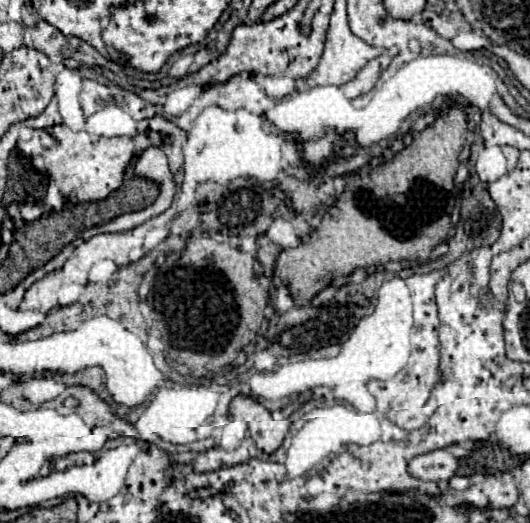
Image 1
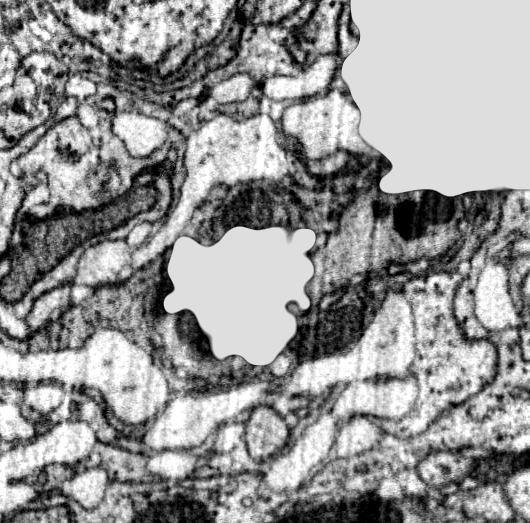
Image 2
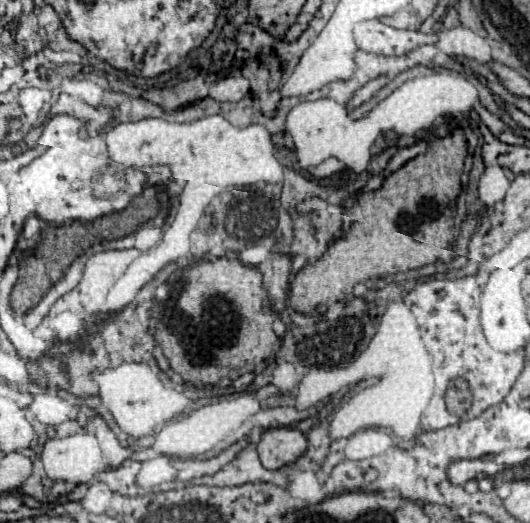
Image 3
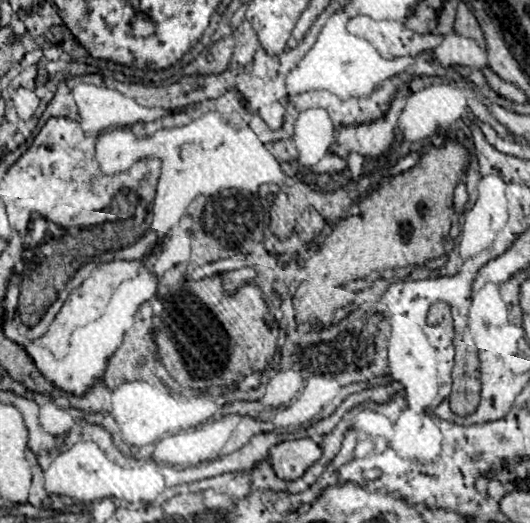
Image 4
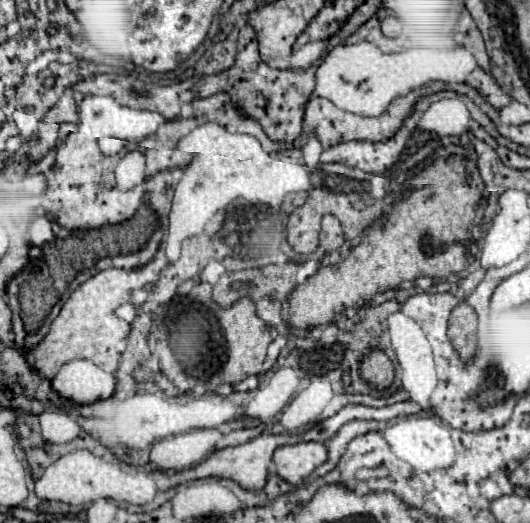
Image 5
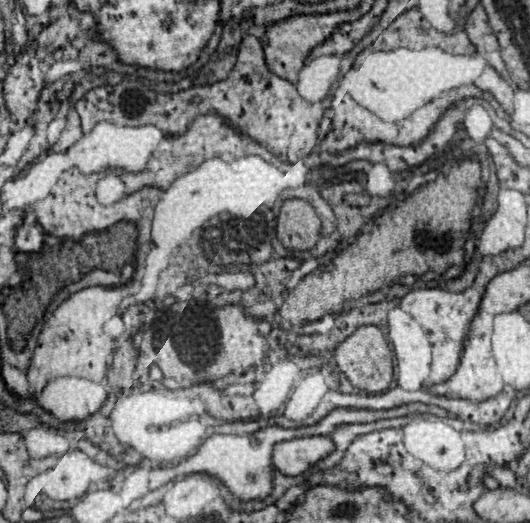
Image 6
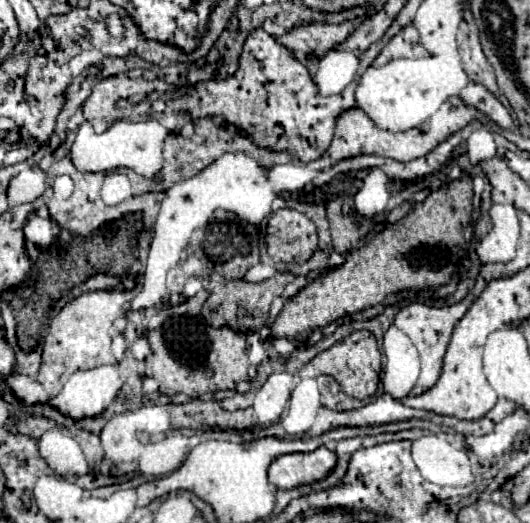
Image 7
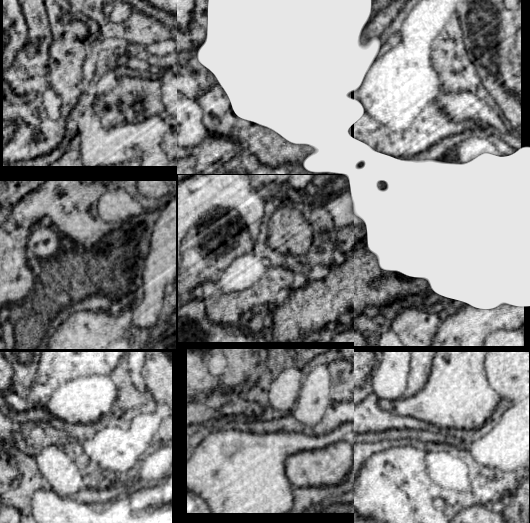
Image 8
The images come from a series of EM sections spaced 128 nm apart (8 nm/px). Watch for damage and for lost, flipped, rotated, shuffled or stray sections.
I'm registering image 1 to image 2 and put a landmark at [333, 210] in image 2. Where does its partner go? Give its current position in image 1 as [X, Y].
[325, 211]

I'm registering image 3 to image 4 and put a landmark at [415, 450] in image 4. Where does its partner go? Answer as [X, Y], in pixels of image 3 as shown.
[411, 448]

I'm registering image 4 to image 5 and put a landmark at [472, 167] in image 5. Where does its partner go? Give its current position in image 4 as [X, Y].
[470, 165]

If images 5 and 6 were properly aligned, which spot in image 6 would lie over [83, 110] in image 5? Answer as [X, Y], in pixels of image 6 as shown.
[86, 120]

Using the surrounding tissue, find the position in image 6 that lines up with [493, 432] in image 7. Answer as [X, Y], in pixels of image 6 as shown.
[500, 424]

